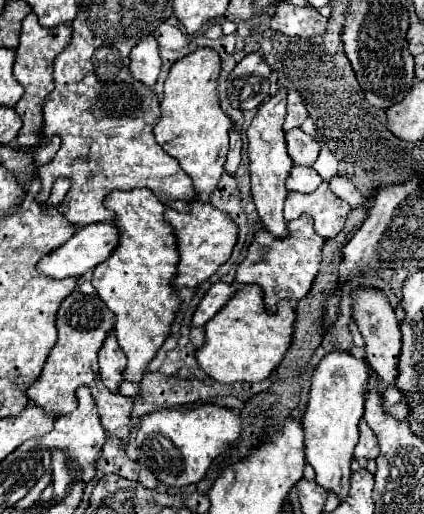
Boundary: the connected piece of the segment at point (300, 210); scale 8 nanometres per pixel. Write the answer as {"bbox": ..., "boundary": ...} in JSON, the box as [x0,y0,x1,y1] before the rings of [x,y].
{"bbox":[285,182,351,238],"boundary":[[[323,182],[313,194],[301,194],[301,192],[287,192],[285,200],[285,220],[295,220],[301,214],[309,214],[315,220],[315,232],[323,238],[335,238],[345,220],[351,206],[337,198],[327,182]]]}

